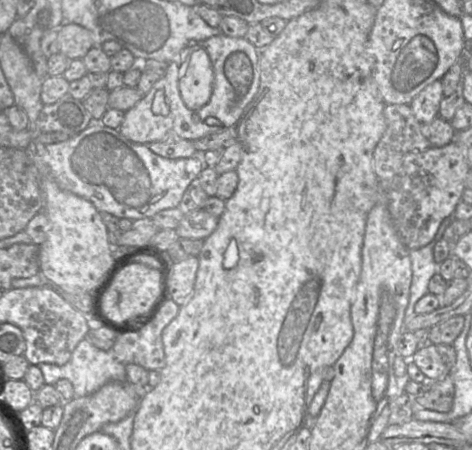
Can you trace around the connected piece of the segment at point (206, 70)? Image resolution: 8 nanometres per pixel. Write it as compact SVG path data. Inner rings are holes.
M190 44L183 49L184 53L179 56L181 60L188 54L188 66L179 80L179 91L185 105L193 110L198 110L208 103L212 95L214 73L207 52L197 44Z

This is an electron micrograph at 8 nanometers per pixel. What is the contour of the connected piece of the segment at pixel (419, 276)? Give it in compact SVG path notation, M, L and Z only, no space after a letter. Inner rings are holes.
M453 216L445 218L433 238L433 240L426 246L410 250L411 268L412 268L412 282L410 287L409 301L405 310L403 321L403 332L406 331L404 323L413 319L416 314L414 306L416 302L428 293L428 284L434 274L438 272L438 266L434 260L434 246L443 237L447 227L453 222Z

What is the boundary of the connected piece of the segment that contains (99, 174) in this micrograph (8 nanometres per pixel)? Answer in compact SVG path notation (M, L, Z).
M93 121L84 131L68 140L47 144L45 150L46 163L61 189L90 201L100 213L132 221L151 218L162 210L176 208L189 185L206 167L201 154L189 158L164 158L147 145L130 141L119 129L107 127L100 121Z

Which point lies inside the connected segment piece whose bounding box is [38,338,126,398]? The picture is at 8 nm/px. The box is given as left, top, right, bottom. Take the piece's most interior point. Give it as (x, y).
(89, 368)

